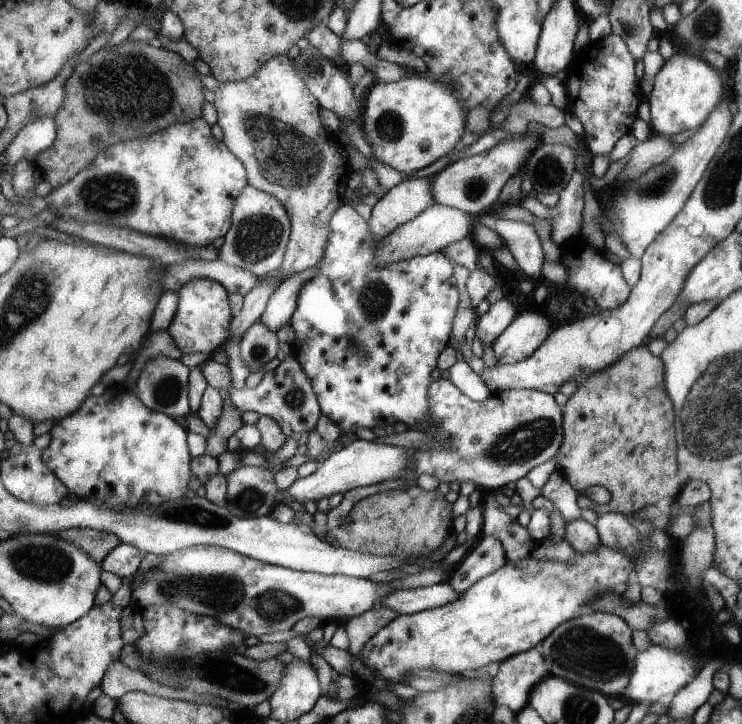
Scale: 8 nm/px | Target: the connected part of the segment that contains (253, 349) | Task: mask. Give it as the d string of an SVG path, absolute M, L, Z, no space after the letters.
M258 319L245 330L241 339L242 360L250 369L250 373L263 372L264 365L278 352L279 337Z

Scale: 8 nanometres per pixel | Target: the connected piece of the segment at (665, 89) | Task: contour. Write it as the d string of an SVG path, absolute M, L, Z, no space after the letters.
M670 55L655 76L652 92L648 96L652 134L670 137L690 128L702 127L722 96L724 80L719 69L712 68L709 62L700 58L694 58L694 55Z

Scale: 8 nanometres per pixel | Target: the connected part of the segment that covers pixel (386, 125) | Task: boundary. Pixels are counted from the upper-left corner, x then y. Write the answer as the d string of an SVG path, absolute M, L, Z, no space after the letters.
M410 75L396 82L372 84L359 124L373 148L372 157L400 172L412 173L450 153L466 132L466 111L450 85Z

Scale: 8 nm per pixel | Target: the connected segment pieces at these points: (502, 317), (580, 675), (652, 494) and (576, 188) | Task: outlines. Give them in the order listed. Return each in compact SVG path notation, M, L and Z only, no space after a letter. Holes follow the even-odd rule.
M502 298L492 304L483 316L476 318L475 336L478 336L484 345L490 346L516 317L514 306Z
M594 611L560 623L542 644L548 674L563 678L576 686L600 691L609 699L622 697L631 682L636 655L639 654L631 625L623 617L604 611Z
M645 344L639 347L631 348L622 359L618 359L611 367L591 374L580 386L578 386L576 392L569 396L563 411L563 442L559 448L559 468L558 470L563 477L572 485L572 488L578 492L577 503L581 509L594 510L598 515L604 513L620 513L625 517L630 517L641 508L648 505L656 504L660 498L670 497L675 499L680 492L680 480L676 478L678 474L678 463L676 462L676 439L674 438L674 405L672 404L671 397L668 396L666 389L666 365L660 357L657 357L655 353L652 353ZM590 486L604 486L610 493L610 501L605 505L599 505L592 501L586 495L586 489Z
M576 169L572 180L560 192L559 201L554 207L543 205L530 192L518 204L535 217L555 220L550 223L552 225L551 239L559 248L573 236L580 236L580 221L584 209L584 177Z

